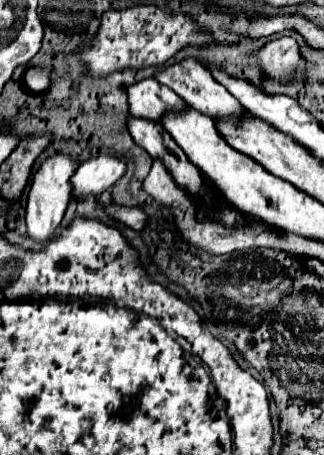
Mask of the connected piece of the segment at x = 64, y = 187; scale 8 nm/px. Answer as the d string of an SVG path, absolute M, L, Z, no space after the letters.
M55 153L55 155L47 157L39 165L37 173L33 175L33 183L31 183L31 191L29 191L29 199L27 199L27 229L29 229L29 235L33 239L37 239L39 243L49 241L55 235L55 231L59 229L59 223L61 223L67 203L71 199L71 191L73 191L71 175L77 171L77 165L79 165L79 161L73 155Z

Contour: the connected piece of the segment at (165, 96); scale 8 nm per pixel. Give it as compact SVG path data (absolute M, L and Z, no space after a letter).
M143 79L133 83L129 89L129 113L149 121L161 121L167 109L183 109L185 101L175 95L167 85L155 79Z

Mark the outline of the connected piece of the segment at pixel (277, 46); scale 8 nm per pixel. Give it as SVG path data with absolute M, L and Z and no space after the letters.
M281 37L273 39L267 43L261 51L255 53L255 57L261 61L261 67L279 79L291 77L291 75L301 75L305 61L299 55L299 47L295 39L291 37Z

